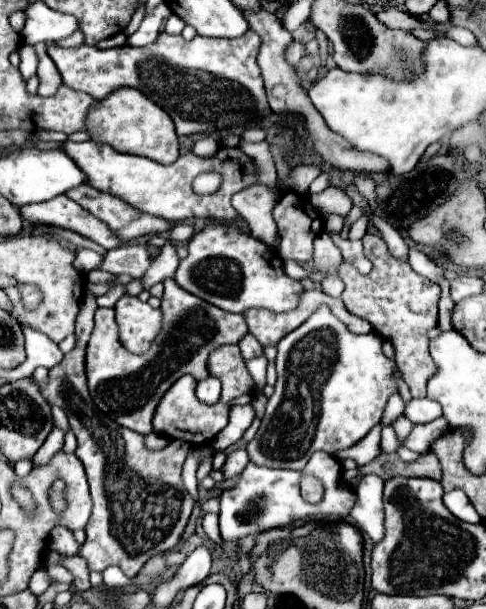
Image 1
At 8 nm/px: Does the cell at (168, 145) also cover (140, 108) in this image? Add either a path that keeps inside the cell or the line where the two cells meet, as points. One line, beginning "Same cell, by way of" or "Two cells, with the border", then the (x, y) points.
Same cell, by way of (150, 132)

